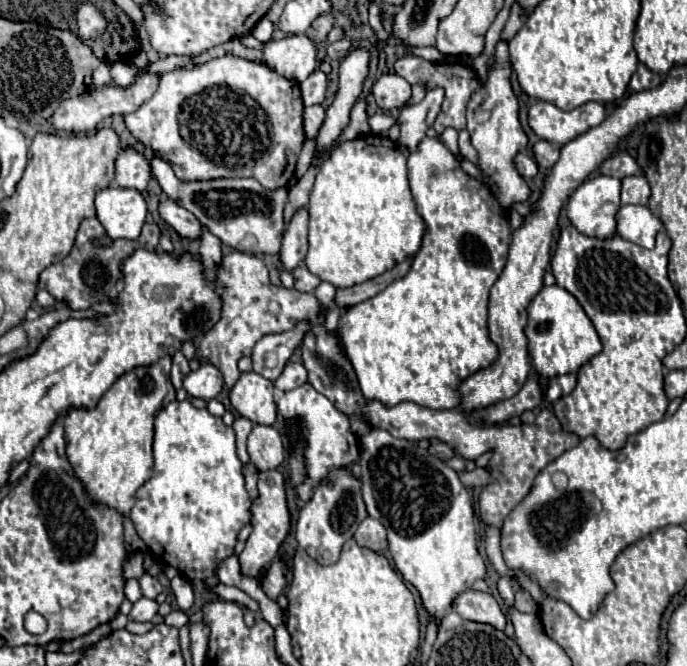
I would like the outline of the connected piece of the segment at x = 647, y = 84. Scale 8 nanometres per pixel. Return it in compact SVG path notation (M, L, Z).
M638 64L638 70L632 74L630 80L630 90L640 92L640 90L648 90L648 88L656 88L662 82L660 74L654 74L652 70L648 70L644 64Z

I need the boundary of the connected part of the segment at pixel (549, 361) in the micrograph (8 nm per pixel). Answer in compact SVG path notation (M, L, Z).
M544 286L528 306L528 324L524 328L528 338L528 350L532 356L532 366L544 378L554 378L560 374L576 374L578 368L600 354L602 342L578 300L560 286Z

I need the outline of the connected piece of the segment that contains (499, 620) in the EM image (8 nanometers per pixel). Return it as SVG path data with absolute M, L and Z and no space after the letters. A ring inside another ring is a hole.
M462 590L458 598L452 602L452 610L458 612L464 620L474 620L474 622L484 622L492 624L498 630L504 630L506 626L506 616L496 602L496 598L488 592L478 592L478 590Z

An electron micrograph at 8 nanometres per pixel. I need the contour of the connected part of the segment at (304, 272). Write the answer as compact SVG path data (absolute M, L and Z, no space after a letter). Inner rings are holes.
M298 264L292 270L292 276L294 276L294 288L298 292L314 292L314 288L320 284L320 278L314 276L304 264Z

